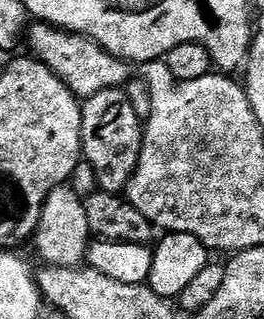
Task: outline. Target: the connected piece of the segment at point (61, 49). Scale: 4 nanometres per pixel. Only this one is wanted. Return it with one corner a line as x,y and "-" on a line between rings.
33,23
27,29
27,45
28,41
28,52
45,64
79,99
90,97
104,89
116,89
130,80
130,62
112,57
107,50
100,49
88,37
79,37
66,29
54,29
44,23

